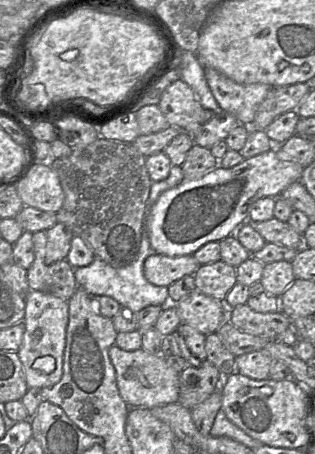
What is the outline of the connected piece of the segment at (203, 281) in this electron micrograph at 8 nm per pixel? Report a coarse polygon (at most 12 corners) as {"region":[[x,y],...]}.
{"region":[[220,260],[194,273],[196,290],[224,302],[236,268]]}

